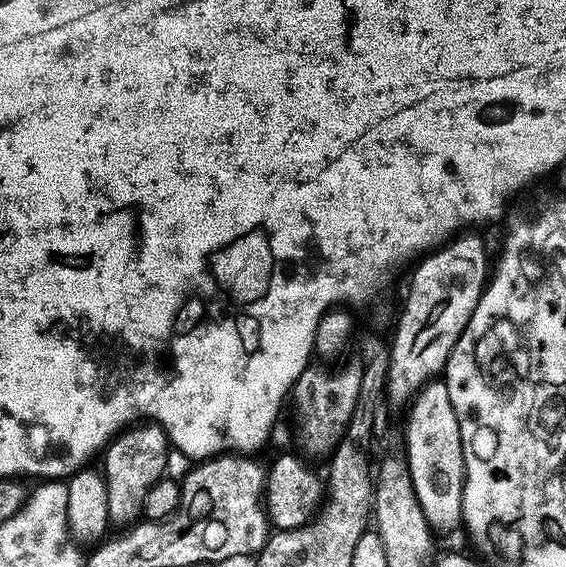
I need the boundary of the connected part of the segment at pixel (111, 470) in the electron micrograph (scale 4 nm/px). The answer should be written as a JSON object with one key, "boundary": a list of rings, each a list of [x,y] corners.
{"boundary":[[[136,422],[125,427],[124,431],[103,449],[102,471],[108,491],[109,521],[132,522],[143,513],[144,498],[150,486],[165,479],[167,472],[164,471],[168,468],[168,452],[170,453],[168,433],[155,422]]]}

